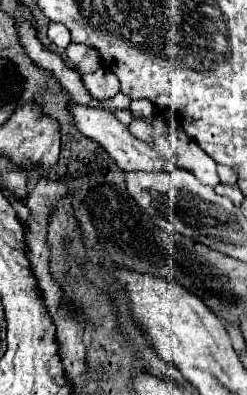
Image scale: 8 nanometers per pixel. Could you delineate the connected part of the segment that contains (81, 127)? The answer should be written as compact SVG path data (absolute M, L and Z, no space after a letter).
M68 103L68 111L74 119L76 129L84 137L96 141L102 149L106 149L106 153L112 157L112 161L118 165L118 169L122 169L122 171L162 171L162 169L168 171L168 169L178 167L174 161L168 161L168 163L162 161L144 141L132 137L128 127L122 125L118 119L114 119L112 113L102 111L98 107L90 107L90 105L78 105L78 103Z

